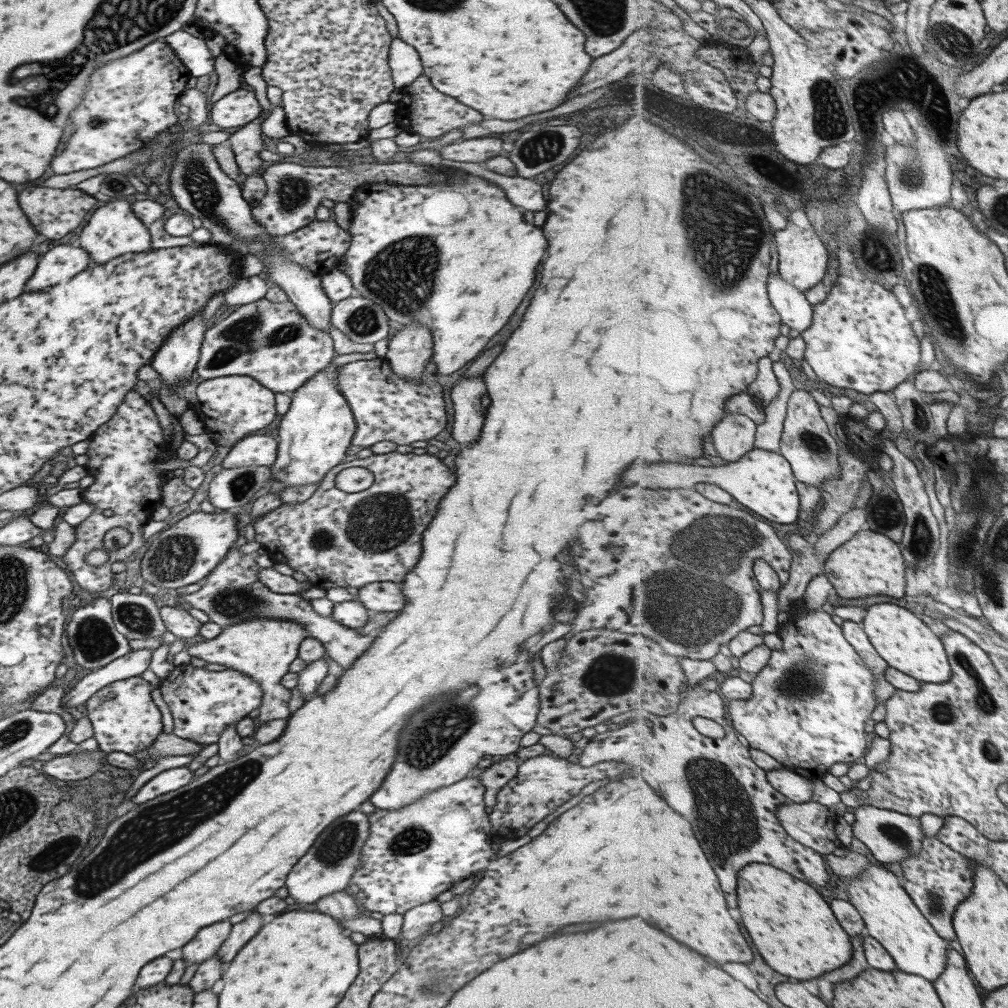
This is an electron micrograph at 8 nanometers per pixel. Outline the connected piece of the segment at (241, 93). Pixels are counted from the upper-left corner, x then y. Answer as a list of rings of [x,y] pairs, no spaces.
[[[237,89],[212,103],[209,116],[214,126],[232,131],[257,118],[260,111],[253,91]]]

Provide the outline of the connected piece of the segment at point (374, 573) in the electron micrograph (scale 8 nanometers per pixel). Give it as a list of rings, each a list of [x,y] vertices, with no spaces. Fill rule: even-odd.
[[[397,451],[380,455],[371,453],[367,458],[356,458],[348,462],[336,464],[333,468],[330,468],[330,470],[324,474],[324,477],[318,483],[317,488],[307,500],[304,500],[299,504],[285,504],[283,502],[277,508],[271,509],[271,512],[265,512],[261,516],[258,516],[252,525],[255,533],[254,541],[258,543],[259,546],[263,546],[266,551],[265,557],[268,557],[275,563],[282,562],[283,564],[287,564],[287,566],[295,570],[295,572],[301,572],[311,587],[327,589],[335,587],[347,588],[347,586],[351,586],[351,588],[358,589],[371,582],[400,583],[401,580],[404,579],[404,576],[412,570],[414,564],[419,560],[420,554],[422,553],[421,533],[424,531],[423,528],[434,519],[439,501],[446,495],[447,489],[451,488],[452,484],[455,484],[455,479],[456,476],[454,472],[451,472],[451,470],[439,461],[437,457],[429,455],[426,452],[419,455],[414,453],[399,454]],[[349,467],[361,467],[369,470],[374,478],[371,486],[361,492],[341,492],[341,490],[335,488],[335,475],[340,470]]]

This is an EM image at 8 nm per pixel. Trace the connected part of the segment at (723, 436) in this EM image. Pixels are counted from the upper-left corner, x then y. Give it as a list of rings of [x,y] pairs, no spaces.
[[[728,414],[711,432],[718,456],[729,462],[741,460],[756,448],[758,424],[743,414]]]

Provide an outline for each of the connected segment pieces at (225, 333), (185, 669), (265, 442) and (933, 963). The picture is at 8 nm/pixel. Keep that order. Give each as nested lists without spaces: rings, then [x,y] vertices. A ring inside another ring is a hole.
[[[263,298],[249,304],[236,305],[233,312],[225,319],[207,328],[203,333],[198,355],[194,370],[201,378],[250,376],[271,392],[291,394],[308,378],[327,367],[335,353],[329,333],[307,324],[291,302],[287,300],[271,303]]]
[[[189,664],[179,665],[175,670],[170,671],[168,677],[160,680],[158,689],[161,691],[163,702],[167,704],[172,716],[172,733],[188,742],[203,746],[215,744],[226,726],[234,723],[239,724],[251,710],[258,708],[262,699],[261,688],[253,680],[249,680],[242,672],[232,671],[231,669],[207,671],[201,667],[192,667]]]
[[[247,435],[229,448],[228,453],[220,460],[222,468],[240,466],[268,466],[276,457],[276,442],[266,435]]]
[[[870,864],[858,878],[845,880],[841,887],[849,892],[849,901],[861,913],[869,934],[891,953],[899,964],[899,970],[919,976],[923,974],[923,978],[935,982],[947,968],[951,948],[931,921],[927,920],[902,883],[902,878],[891,871],[889,866]]]

